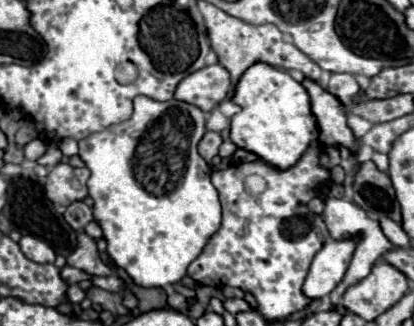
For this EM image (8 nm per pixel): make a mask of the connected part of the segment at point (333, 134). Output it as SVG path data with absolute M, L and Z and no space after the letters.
M303 78L303 86L311 96L311 108L321 128L321 142L345 146L351 154L357 154L359 142L355 140L355 134L347 124L347 112L339 98L329 94L319 82L311 78Z

